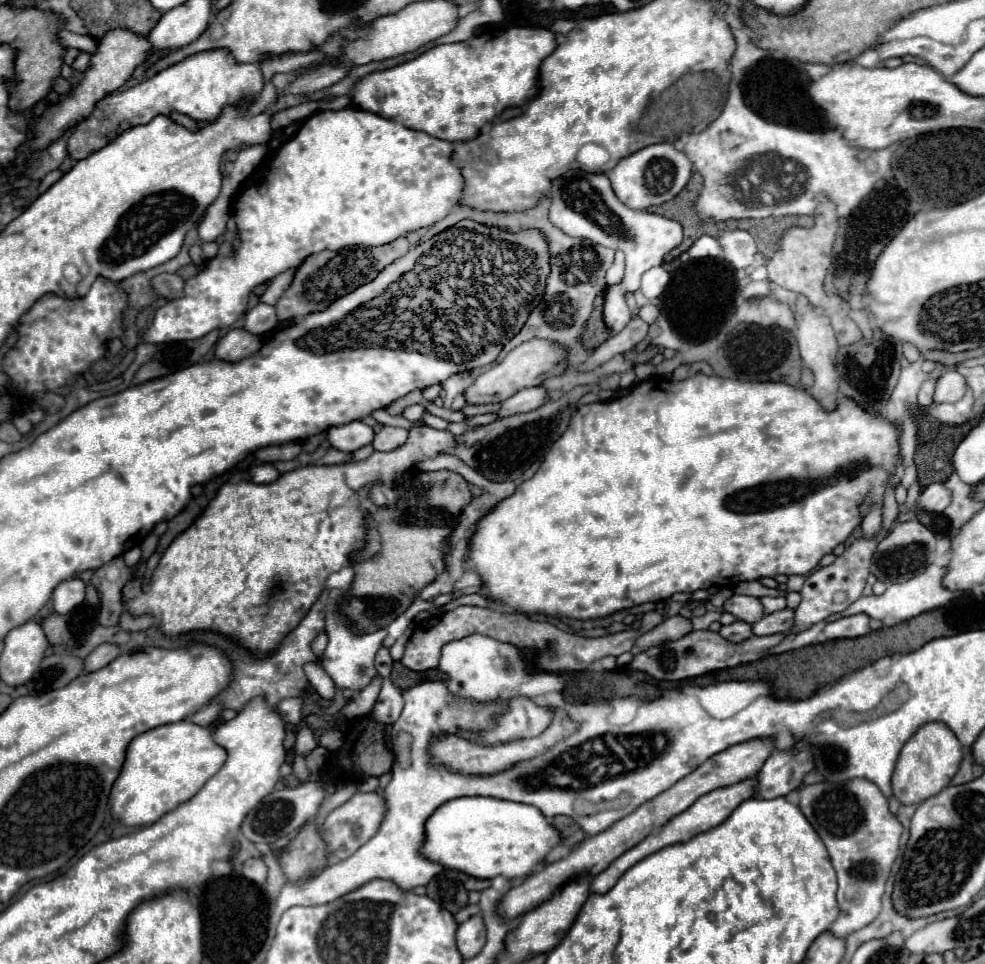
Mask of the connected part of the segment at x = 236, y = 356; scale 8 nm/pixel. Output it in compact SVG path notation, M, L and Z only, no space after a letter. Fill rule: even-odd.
M232 328L228 330L216 344L216 358L238 362L242 358L252 356L262 346L262 338L256 334L250 334L244 328Z

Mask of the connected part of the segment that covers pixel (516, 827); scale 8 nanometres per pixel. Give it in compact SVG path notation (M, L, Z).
M462 796L444 802L426 820L424 830L420 848L424 858L474 878L526 878L534 866L544 862L548 850L560 844L556 828L534 806L484 796Z

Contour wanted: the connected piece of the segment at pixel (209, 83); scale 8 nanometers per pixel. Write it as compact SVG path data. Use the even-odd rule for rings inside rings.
M228 48L196 52L124 92L112 92L102 98L94 112L82 120L76 132L70 136L68 154L74 160L82 160L90 152L100 150L100 146L106 146L116 134L128 130L128 126L150 122L156 114L170 114L172 110L182 112L198 122L212 122L220 116L224 106L238 104L244 98L254 100L262 92L262 86L264 76L260 66L254 62L236 62Z

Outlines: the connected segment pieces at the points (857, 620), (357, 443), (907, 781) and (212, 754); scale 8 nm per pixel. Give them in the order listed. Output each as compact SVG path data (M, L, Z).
M866 614L846 616L846 618L840 618L840 620L828 622L824 626L824 634L830 640L836 640L836 638L858 638L858 636L864 636L864 634L870 632L868 620L870 618Z
M362 420L344 424L344 426L334 426L326 432L328 442L332 448L342 450L342 452L354 452L374 440L374 428L364 424Z
M928 722L920 726L914 732L914 736L904 744L898 756L896 770L892 776L894 796L902 804L916 804L916 802L924 802L924 798L930 798L932 794L938 794L944 786L950 784L952 776L960 766L962 756L964 756L964 748L960 740L944 722Z
M190 720L152 728L132 740L124 768L110 792L112 816L128 826L154 824L178 804L192 798L226 762L226 750L212 738L212 730Z

